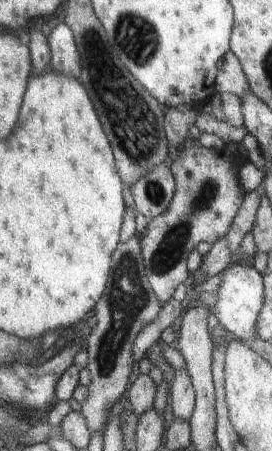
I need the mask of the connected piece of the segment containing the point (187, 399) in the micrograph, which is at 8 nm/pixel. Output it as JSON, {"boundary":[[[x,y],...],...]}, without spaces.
{"boundary":[[[185,367],[175,371],[169,391],[172,398],[173,414],[176,418],[188,422],[195,408],[195,391],[190,374]]]}

